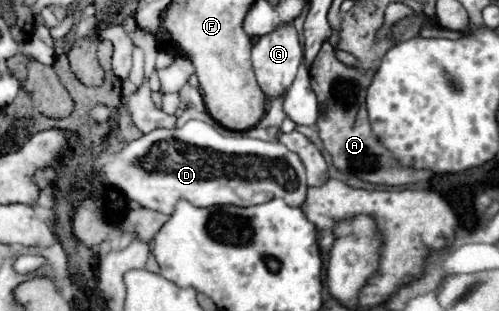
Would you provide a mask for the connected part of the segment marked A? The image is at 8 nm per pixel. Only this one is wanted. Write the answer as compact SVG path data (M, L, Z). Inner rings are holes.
M330 43L322 45L320 61L316 63L316 67L310 69L310 85L320 105L316 129L326 153L332 157L332 165L338 171L352 173L358 179L374 183L374 185L394 185L394 187L410 185L416 181L428 181L432 177L432 171L416 171L416 169L402 167L386 151L386 147L378 143L378 137L370 129L366 103L364 103L370 79L360 75L358 69L340 63L334 57L334 49ZM322 107L326 107L326 111L322 111ZM352 117L354 117L354 125L352 125Z

